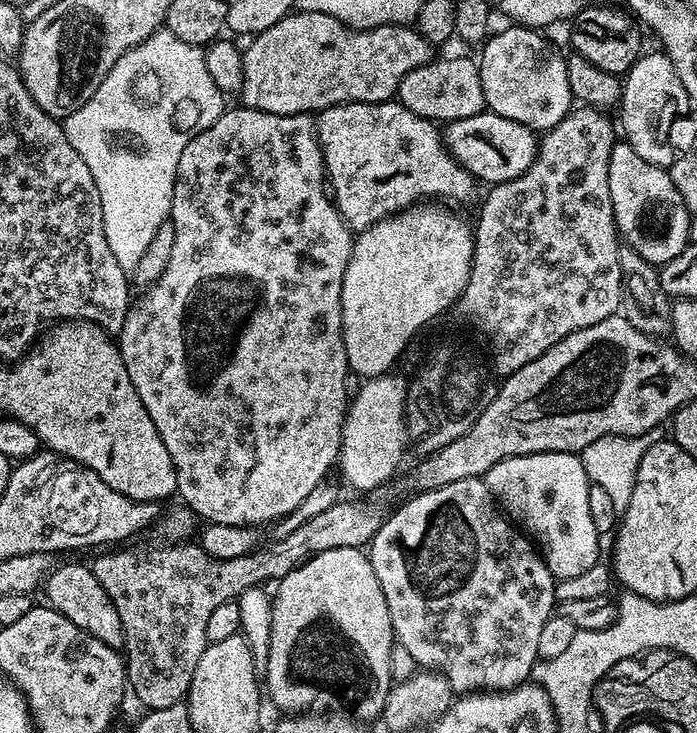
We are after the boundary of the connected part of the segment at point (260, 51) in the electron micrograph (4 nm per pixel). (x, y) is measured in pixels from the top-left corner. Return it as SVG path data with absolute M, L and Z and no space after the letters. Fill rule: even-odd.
M299 10L293 11L286 18L282 18L282 22L270 26L270 30L259 32L256 36L251 37L247 44L248 49L245 47L242 52L239 103L245 108L253 108L266 114L282 114L283 116L289 116L290 114L319 114L339 104L382 104L385 100L393 99L396 96L402 78L406 78L406 74L410 74L410 70L414 70L418 66L426 66L434 58L432 43L426 38L422 38L422 34L416 31L415 27L407 24L383 24L377 28L348 28L342 22L338 22L338 18L334 18L330 14L302 12Z

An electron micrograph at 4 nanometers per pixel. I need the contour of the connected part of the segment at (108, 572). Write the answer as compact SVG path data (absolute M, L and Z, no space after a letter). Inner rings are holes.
M341 498L330 510L322 510L310 522L298 526L286 538L272 540L269 545L260 546L245 556L223 560L211 557L199 543L168 542L165 548L148 548L145 552L116 552L120 550L104 550L90 567L94 578L98 578L102 590L110 594L110 602L118 609L118 618L122 618L122 634L124 646L122 655L126 661L126 684L136 695L145 709L165 708L181 703L188 695L188 687L194 678L194 670L198 666L198 658L209 646L206 634L206 622L210 622L210 614L222 602L236 600L244 591L267 585L267 580L279 582L286 574L290 574L301 564L305 564L312 556L322 554L326 550L339 548L367 549L372 543L374 534L378 534L384 525L386 512L380 508L371 508L364 500L348 500Z

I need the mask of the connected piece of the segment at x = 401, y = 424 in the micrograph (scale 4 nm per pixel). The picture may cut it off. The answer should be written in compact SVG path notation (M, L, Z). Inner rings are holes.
M391 372L367 379L360 391L351 399L348 411L345 413L338 468L341 468L343 478L358 490L372 490L384 483L397 470L404 448L408 446L407 419L404 410L408 382L406 378L404 380L396 375Z

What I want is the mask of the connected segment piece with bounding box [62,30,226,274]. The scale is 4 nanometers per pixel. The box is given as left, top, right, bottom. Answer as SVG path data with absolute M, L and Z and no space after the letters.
M161 30L122 54L122 58L114 62L110 74L102 78L102 86L94 90L94 98L90 98L86 106L74 110L74 114L63 117L64 133L70 138L70 146L82 154L82 162L86 162L90 174L94 174L102 198L106 243L124 272L130 274L134 266L138 266L146 246L150 246L154 234L158 234L158 226L169 219L182 150L226 111L224 100L225 93L214 86L214 78L210 78L210 70L206 70L204 48L182 42L174 38L174 34Z

